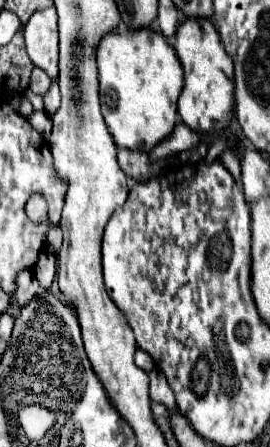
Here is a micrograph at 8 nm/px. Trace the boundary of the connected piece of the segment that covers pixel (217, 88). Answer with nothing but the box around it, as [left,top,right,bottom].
[173,17,233,133]

